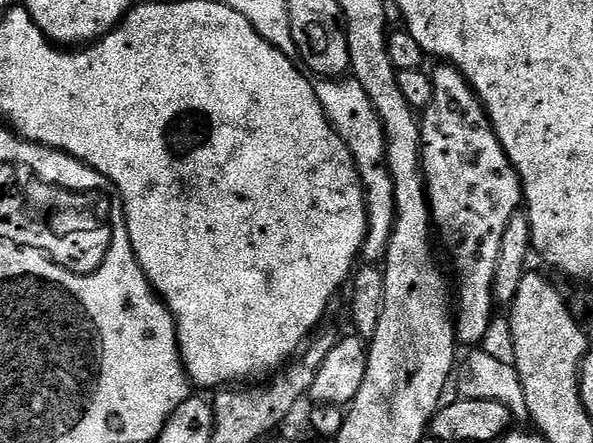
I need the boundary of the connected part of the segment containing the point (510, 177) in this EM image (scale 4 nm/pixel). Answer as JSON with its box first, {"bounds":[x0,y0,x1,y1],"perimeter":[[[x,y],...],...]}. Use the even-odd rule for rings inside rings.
{"bounds":[419,63,524,346],"perimeter":[[[441,63],[439,65],[440,69],[437,70],[437,72],[433,71],[431,73],[432,77],[432,85],[434,86],[434,98],[430,102],[430,106],[425,110],[425,112],[419,117],[420,122],[420,169],[424,171],[424,188],[428,192],[428,208],[432,212],[432,223],[434,225],[435,231],[438,233],[438,240],[440,243],[440,240],[442,243],[444,243],[444,248],[446,251],[449,252],[450,255],[453,256],[452,260],[452,268],[454,271],[456,271],[456,284],[458,287],[460,287],[460,309],[455,309],[454,312],[454,323],[456,325],[456,338],[457,341],[461,345],[464,344],[476,344],[472,346],[480,346],[483,344],[480,344],[483,342],[484,339],[488,336],[488,331],[492,328],[492,308],[495,309],[497,307],[496,299],[494,298],[494,290],[492,287],[494,286],[494,276],[496,274],[496,271],[498,270],[498,258],[500,257],[500,251],[502,250],[502,234],[506,234],[506,226],[510,222],[510,218],[515,214],[515,212],[521,211],[522,208],[522,201],[524,199],[524,188],[520,184],[520,175],[518,174],[518,170],[513,166],[513,164],[510,162],[510,158],[506,154],[506,150],[502,146],[502,142],[498,138],[498,134],[492,129],[492,120],[488,116],[488,111],[484,108],[484,103],[481,102],[478,97],[476,97],[476,91],[473,90],[473,88],[470,86],[470,82],[466,77],[463,76],[463,74],[458,71],[457,68],[452,67],[451,64]]]}

